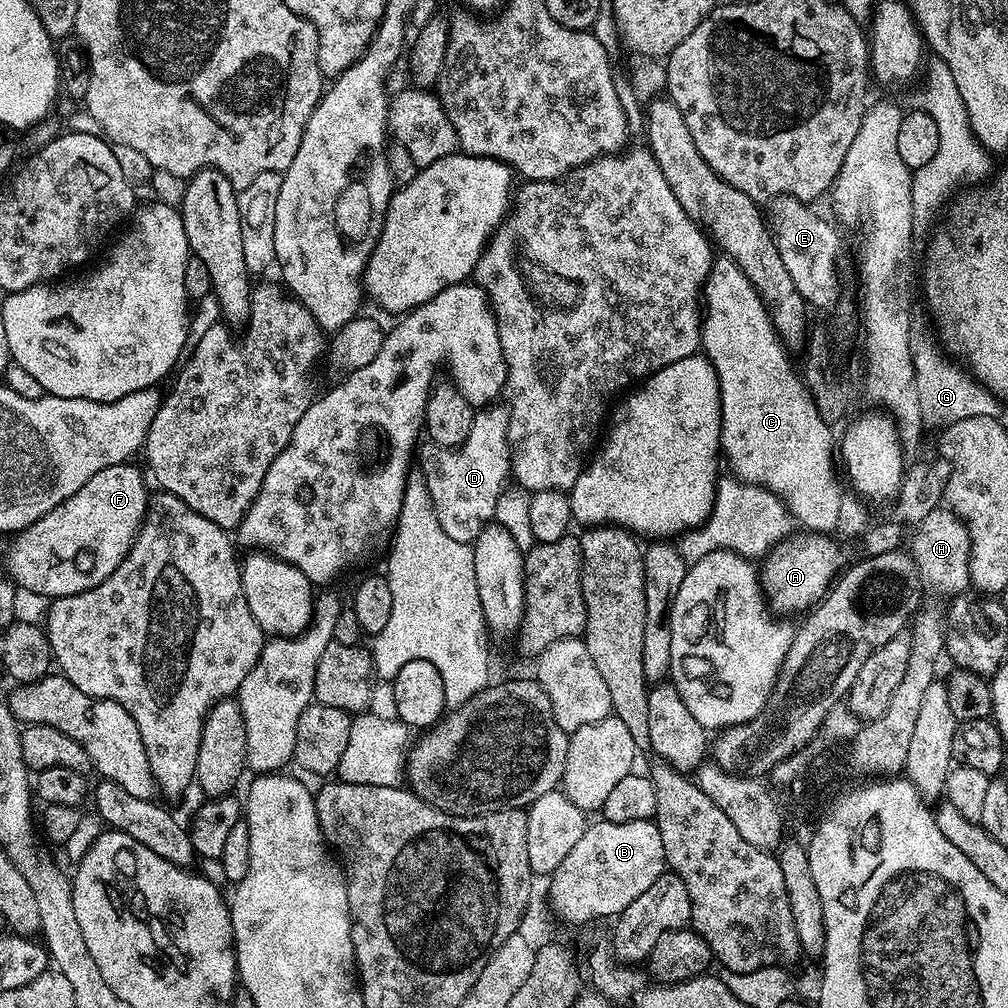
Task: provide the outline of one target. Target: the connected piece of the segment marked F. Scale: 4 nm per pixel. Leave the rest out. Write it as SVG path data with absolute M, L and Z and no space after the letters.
M135 463L115 464L106 470L98 470L78 494L70 494L66 502L54 506L29 528L23 529L8 548L6 571L23 591L34 591L49 598L82 594L110 578L132 549L132 542L143 528L150 507L150 491L144 485L145 473L135 468Z

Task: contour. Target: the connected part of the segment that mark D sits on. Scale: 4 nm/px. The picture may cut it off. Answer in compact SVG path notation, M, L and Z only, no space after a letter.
M481 407L474 418L474 426L470 426L466 442L456 448L443 448L431 442L425 445L418 452L418 470L426 478L428 502L438 518L438 526L442 526L454 542L472 544L484 527L493 523L498 498L512 476L507 407Z

